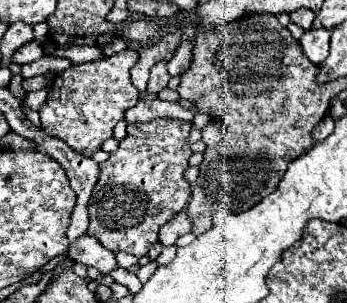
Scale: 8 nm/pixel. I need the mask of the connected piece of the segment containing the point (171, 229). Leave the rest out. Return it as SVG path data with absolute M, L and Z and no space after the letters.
M185 210L177 212L177 216L173 216L173 220L169 220L161 232L159 232L159 242L163 246L169 246L169 244L175 244L179 236L191 232L191 224L189 224L189 216Z

